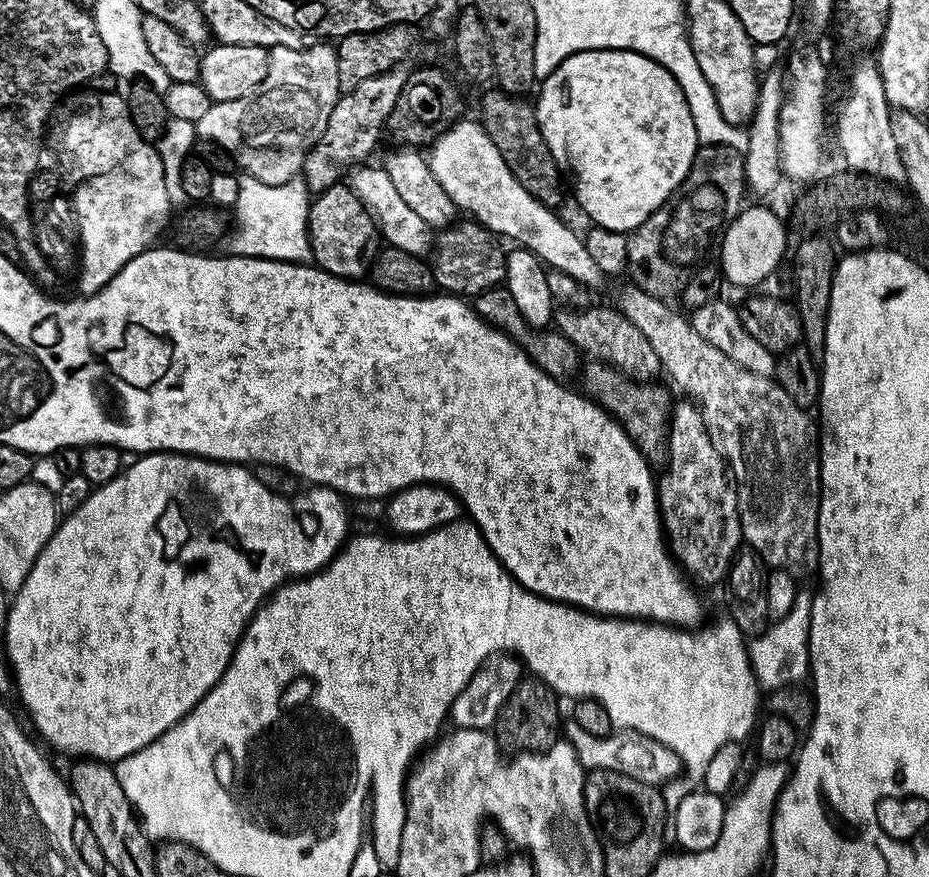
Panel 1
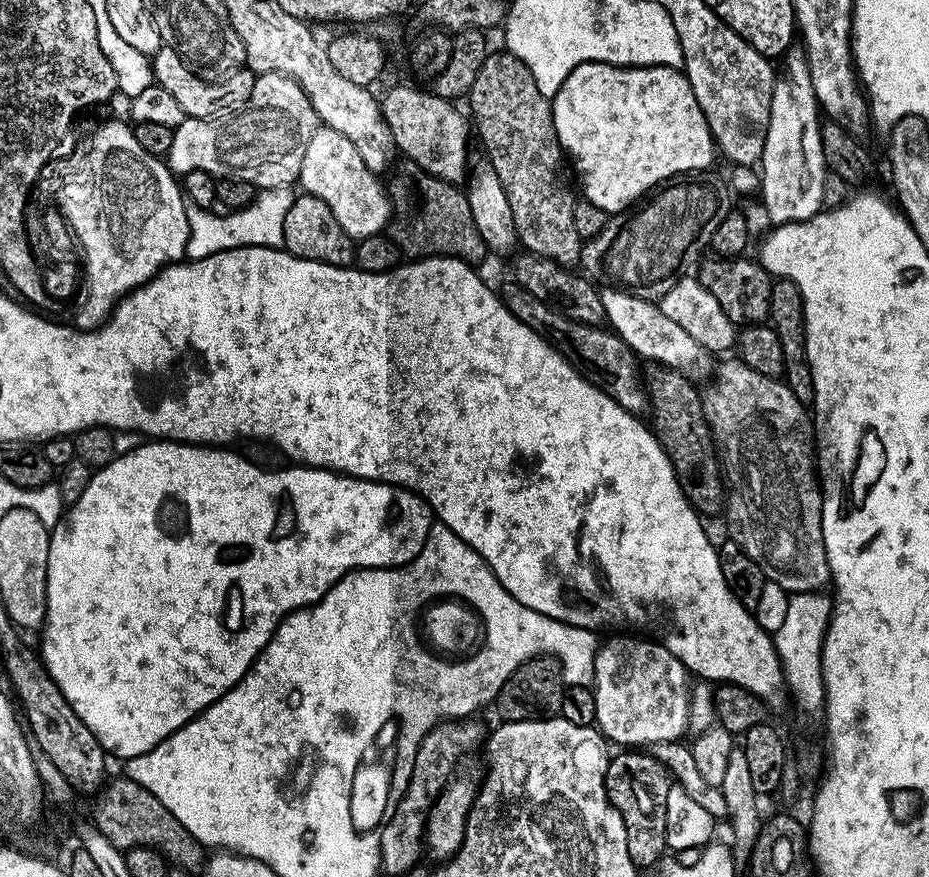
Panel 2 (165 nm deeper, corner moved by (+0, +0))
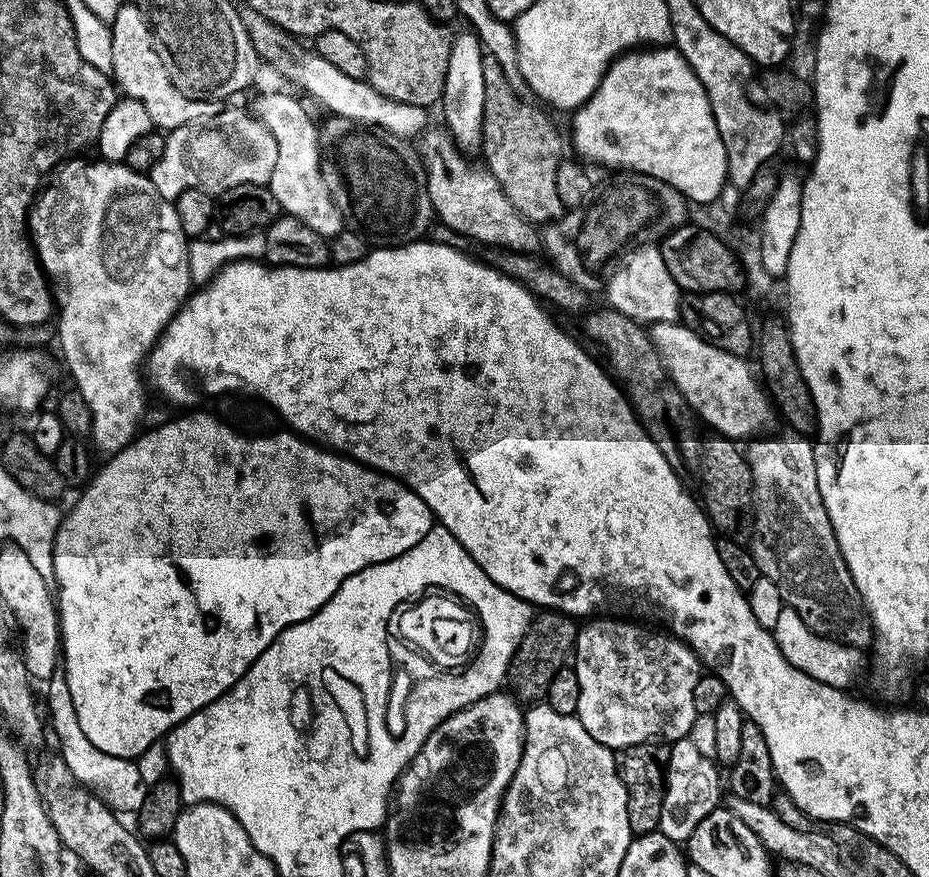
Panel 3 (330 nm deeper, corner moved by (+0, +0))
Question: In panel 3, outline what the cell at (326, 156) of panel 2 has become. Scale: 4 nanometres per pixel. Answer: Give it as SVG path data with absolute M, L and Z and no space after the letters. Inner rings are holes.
M268 92L250 105L256 119L262 121L278 146L278 162L274 162L274 174L270 187L274 198L278 198L281 209L289 216L296 216L310 230L318 230L325 238L337 236L345 231L344 215L334 206L326 182L320 173L320 134L317 121L308 117L308 112L292 96L284 92Z

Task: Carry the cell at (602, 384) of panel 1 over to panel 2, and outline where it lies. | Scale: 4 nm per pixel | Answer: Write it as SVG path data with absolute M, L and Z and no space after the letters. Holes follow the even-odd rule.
M645 363L642 368L642 375L644 377L644 388L648 391L650 417L652 416L650 427L656 433L658 443L664 447L664 453L670 458L686 498L692 503L693 508L700 513L701 517L709 518L708 516L716 516L719 512L721 515L726 508L726 485L716 441L713 440L712 431L706 422L701 389L699 387L696 389L691 384L693 381L685 373L677 371L676 368L667 368L665 364Z

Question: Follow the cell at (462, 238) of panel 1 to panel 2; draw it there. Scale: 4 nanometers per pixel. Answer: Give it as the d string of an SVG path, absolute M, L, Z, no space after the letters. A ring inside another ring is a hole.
M405 159L403 163L395 165L391 173L392 181L386 184L388 199L392 202L392 241L408 258L453 256L455 260L479 265L479 260L487 257L489 250L482 242L482 234L478 234L478 226L474 226L467 191L453 181L443 180L422 170L410 159Z

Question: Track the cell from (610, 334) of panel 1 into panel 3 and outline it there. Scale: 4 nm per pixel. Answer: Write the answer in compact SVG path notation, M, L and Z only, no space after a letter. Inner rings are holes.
M443 127L431 128L419 137L418 151L428 179L428 193L435 219L445 224L450 231L469 236L488 248L521 254L539 253L542 236L540 240L536 233L539 232L537 225L529 222L516 209L514 202L506 198L502 186L492 177L487 167L480 165L479 168L478 165L471 164L464 157L467 155Z

